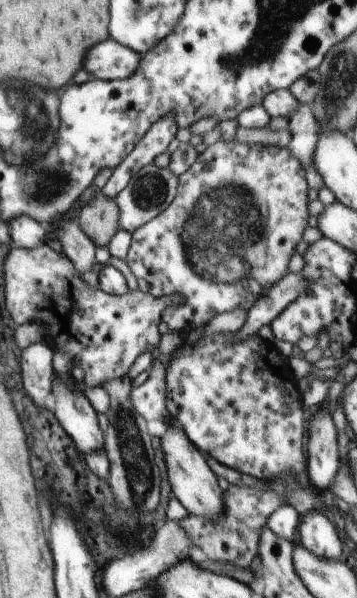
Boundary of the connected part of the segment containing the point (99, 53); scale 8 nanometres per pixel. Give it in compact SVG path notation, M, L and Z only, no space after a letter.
M106 40L88 50L84 68L95 79L102 81L124 80L124 78L130 78L132 74L136 74L142 57L143 55L136 50L122 46L116 40Z

